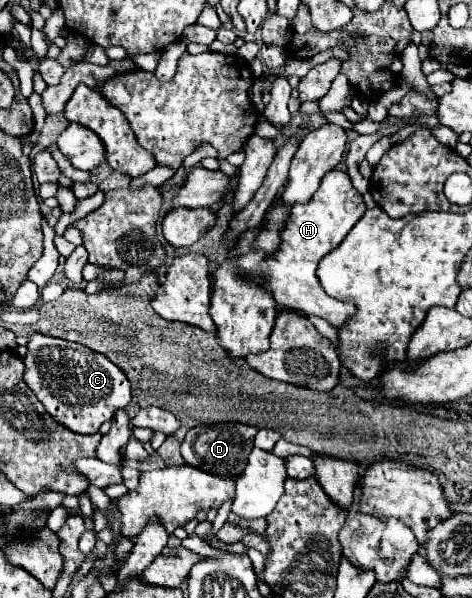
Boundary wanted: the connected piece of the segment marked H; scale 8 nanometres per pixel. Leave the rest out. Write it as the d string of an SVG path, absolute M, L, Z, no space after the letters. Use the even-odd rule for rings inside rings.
M330 171L324 175L320 189L314 193L310 203L294 205L290 209L290 219L282 233L282 245L274 255L266 257L260 251L252 251L250 243L254 235L258 233L258 229L244 233L242 241L238 241L236 251L232 255L238 257L238 267L246 275L250 275L262 285L268 285L268 291L272 291L278 305L288 307L288 309L298 309L306 315L316 315L338 329L338 327L344 327L348 319L356 313L356 305L328 297L320 285L316 269L318 269L320 259L344 241L350 229L360 221L364 211L366 211L364 199L352 187L348 173Z

